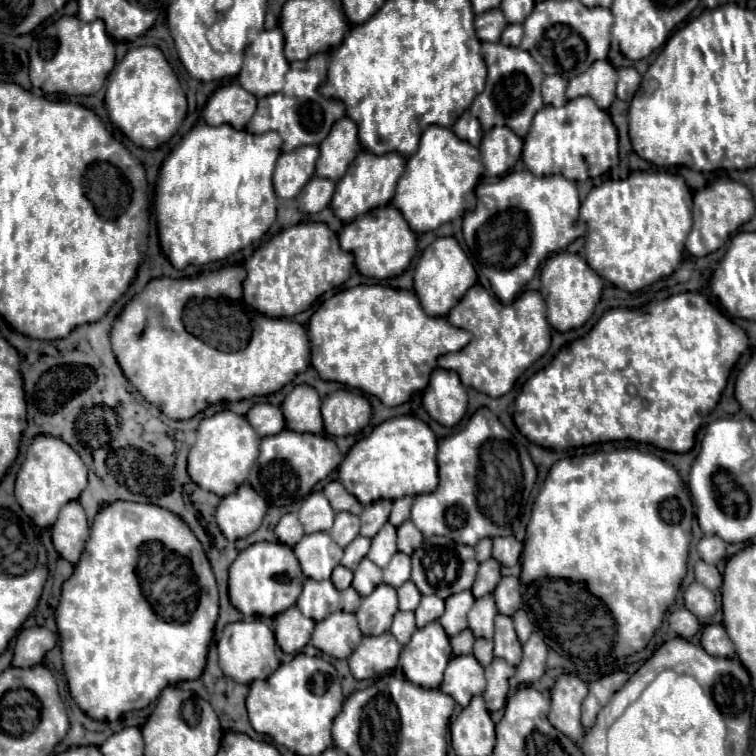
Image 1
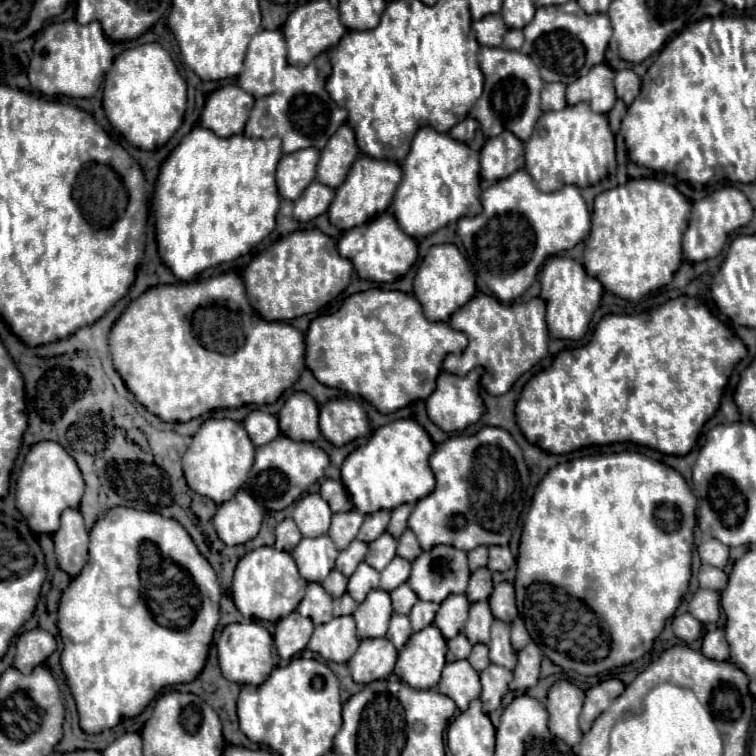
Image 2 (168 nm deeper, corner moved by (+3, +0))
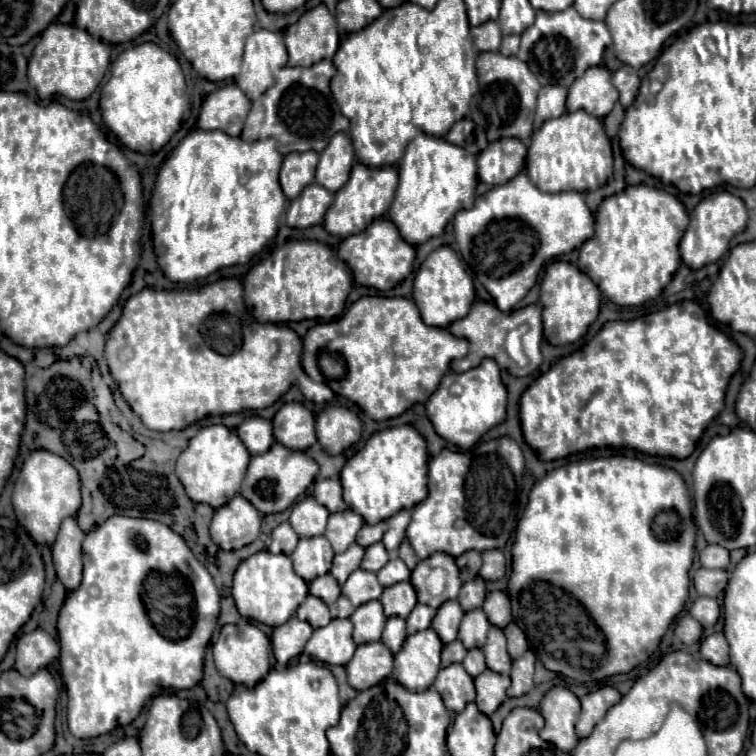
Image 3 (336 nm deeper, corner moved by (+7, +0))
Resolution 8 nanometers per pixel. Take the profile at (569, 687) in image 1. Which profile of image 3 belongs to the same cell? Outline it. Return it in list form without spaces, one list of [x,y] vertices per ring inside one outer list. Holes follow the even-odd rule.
[[[553,687],[545,693],[539,711],[545,717],[545,727],[541,739],[561,747],[561,751],[571,751],[579,737],[575,735],[575,721],[579,715],[579,699],[567,687]]]

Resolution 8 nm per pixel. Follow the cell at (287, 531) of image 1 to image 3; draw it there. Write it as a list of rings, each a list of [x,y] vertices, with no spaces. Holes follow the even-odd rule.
[[[281,523],[273,529],[273,543],[269,545],[271,553],[285,553],[291,555],[293,549],[297,547],[297,533],[293,531],[293,527],[289,523]]]

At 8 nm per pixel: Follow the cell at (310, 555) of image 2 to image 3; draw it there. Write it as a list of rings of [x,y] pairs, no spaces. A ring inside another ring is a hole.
[[[305,537],[299,539],[297,549],[291,553],[295,573],[307,583],[315,577],[329,573],[333,561],[333,549],[325,537]]]

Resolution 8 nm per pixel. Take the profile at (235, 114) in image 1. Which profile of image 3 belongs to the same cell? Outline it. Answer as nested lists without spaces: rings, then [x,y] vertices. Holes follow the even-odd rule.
[[[223,85],[205,97],[197,119],[197,127],[207,131],[223,131],[227,135],[239,137],[249,107],[249,97],[237,85]]]

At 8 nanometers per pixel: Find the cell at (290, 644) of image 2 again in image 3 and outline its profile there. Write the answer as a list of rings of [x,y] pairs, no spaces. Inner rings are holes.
[[[295,615],[287,623],[275,627],[271,635],[271,645],[277,663],[289,663],[293,657],[297,657],[311,633],[313,627],[309,627],[309,623],[305,621],[299,621]]]

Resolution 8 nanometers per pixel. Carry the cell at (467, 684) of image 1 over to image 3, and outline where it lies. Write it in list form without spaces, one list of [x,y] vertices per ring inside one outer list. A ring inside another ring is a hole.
[[[453,663],[437,673],[437,679],[433,687],[439,691],[443,697],[445,707],[449,711],[461,713],[469,701],[475,701],[475,687],[473,687],[473,677],[465,671],[461,663]]]

